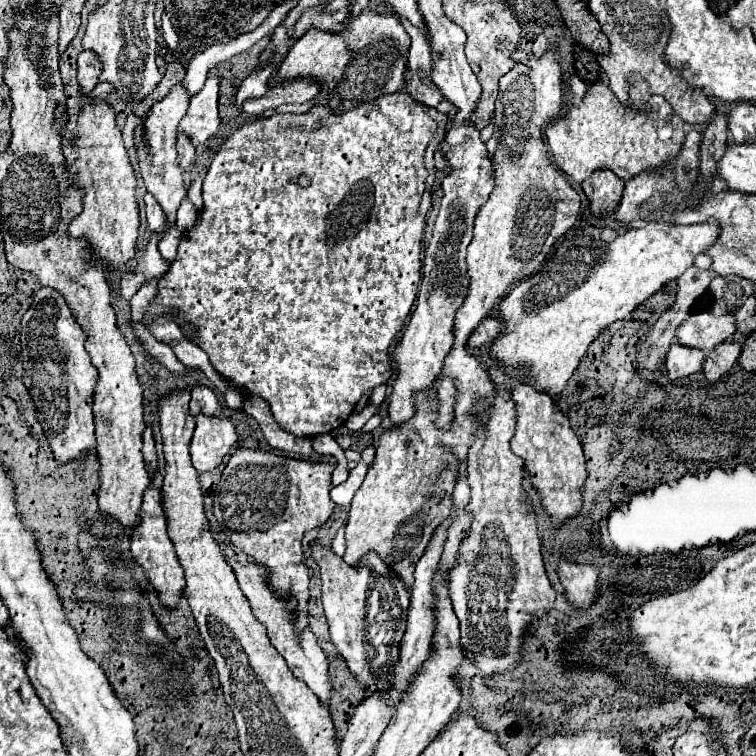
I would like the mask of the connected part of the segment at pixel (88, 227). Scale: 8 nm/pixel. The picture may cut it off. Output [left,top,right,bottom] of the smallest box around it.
[66,96,140,268]

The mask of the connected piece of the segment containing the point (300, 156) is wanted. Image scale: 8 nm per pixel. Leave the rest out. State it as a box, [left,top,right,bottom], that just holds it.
[144,92,440,438]

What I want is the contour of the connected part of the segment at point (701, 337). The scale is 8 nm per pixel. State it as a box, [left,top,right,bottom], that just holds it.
[676,312,734,352]

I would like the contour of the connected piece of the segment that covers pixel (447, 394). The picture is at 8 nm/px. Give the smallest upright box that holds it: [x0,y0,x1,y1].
[436,380,456,430]

